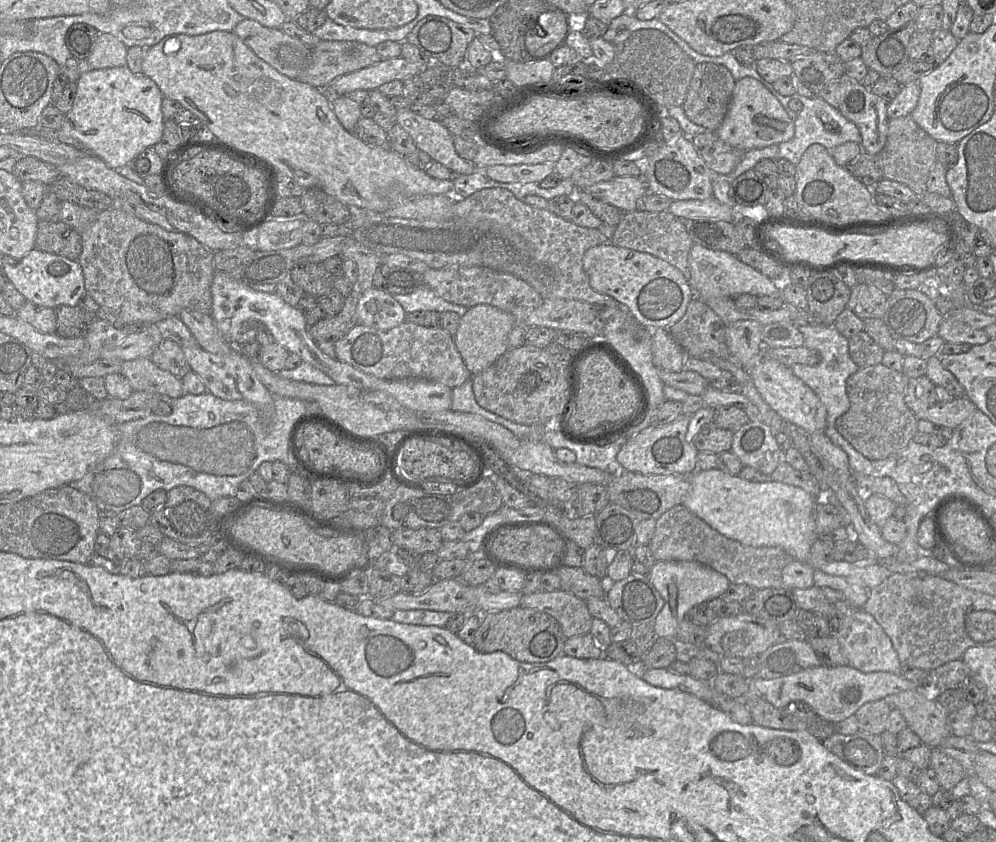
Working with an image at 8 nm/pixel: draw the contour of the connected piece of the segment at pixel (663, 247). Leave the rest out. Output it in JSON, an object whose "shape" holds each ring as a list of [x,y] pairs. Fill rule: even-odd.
{"shape":[[[634,210],[622,213],[622,218],[616,226],[610,243],[618,247],[648,253],[668,262],[676,267],[689,283],[688,254],[693,246],[693,241],[688,235],[682,220],[668,211]]]}

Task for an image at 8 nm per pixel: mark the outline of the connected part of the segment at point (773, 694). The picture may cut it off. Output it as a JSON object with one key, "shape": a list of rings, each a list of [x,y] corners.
{"shape":[[[850,665],[806,668],[800,672],[774,679],[754,677],[750,681],[750,694],[761,695],[777,708],[782,708],[792,701],[807,703],[819,716],[838,723],[851,715],[865,703],[882,700],[885,697],[905,690],[920,689],[900,674],[886,671],[865,673]]]}

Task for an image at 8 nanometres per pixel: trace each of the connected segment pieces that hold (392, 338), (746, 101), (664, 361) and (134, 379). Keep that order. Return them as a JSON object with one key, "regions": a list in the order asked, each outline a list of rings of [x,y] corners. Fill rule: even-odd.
{"regions":[[[[404,321],[388,331],[380,331],[358,324],[334,346],[337,360],[380,379],[423,379],[451,389],[472,379],[453,336],[442,327],[423,327]]],[[[744,77],[736,80],[727,113],[715,133],[726,144],[749,151],[786,142],[794,131],[794,121],[779,100],[758,80]]],[[[668,329],[652,332],[652,362],[658,370],[681,372],[687,357]]],[[[136,358],[123,362],[121,374],[130,382],[135,391],[149,391],[167,395],[172,398],[180,398],[185,395],[180,378],[167,370],[159,368],[150,358]]]]}

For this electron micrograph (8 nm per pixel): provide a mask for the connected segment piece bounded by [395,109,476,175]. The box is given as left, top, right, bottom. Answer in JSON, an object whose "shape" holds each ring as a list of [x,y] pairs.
{"shape":[[[398,109],[395,121],[409,133],[416,147],[426,152],[432,160],[460,175],[471,174],[476,170],[473,161],[465,160],[457,154],[454,136],[440,119],[430,120],[410,109]]]}

